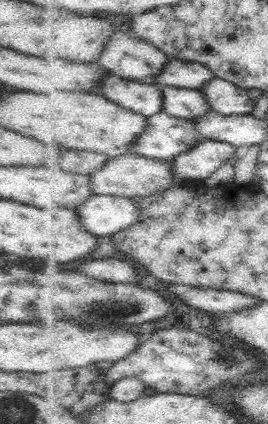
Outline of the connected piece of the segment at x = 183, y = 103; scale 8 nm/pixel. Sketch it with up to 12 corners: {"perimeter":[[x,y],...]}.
{"perimeter":[[161,86],[164,111],[198,119],[212,110],[204,92]]}

